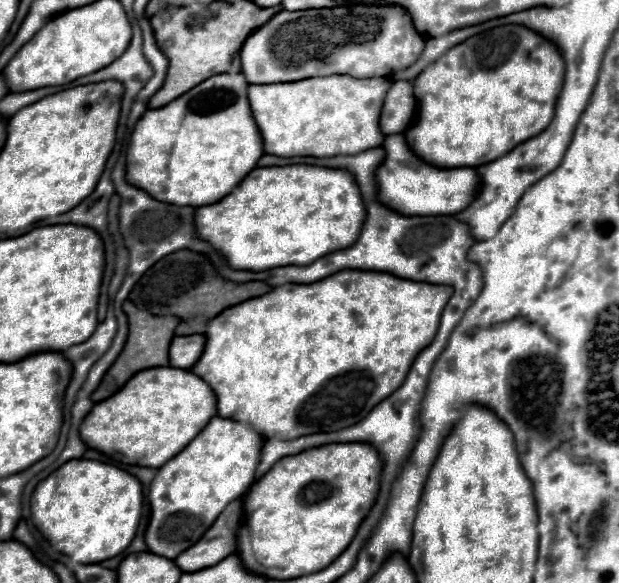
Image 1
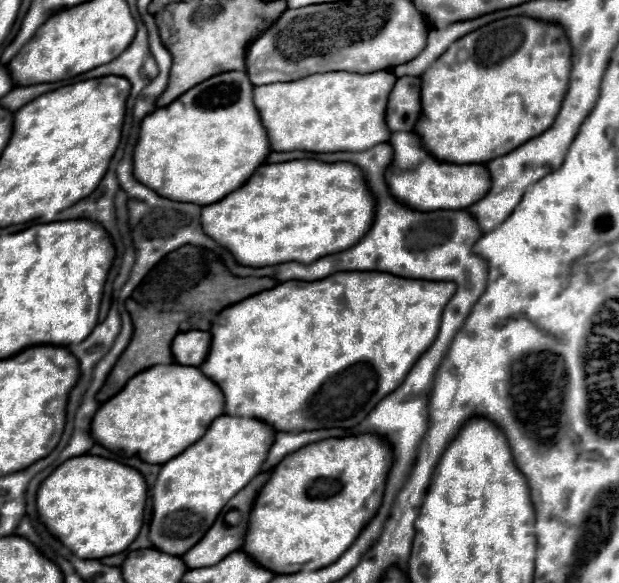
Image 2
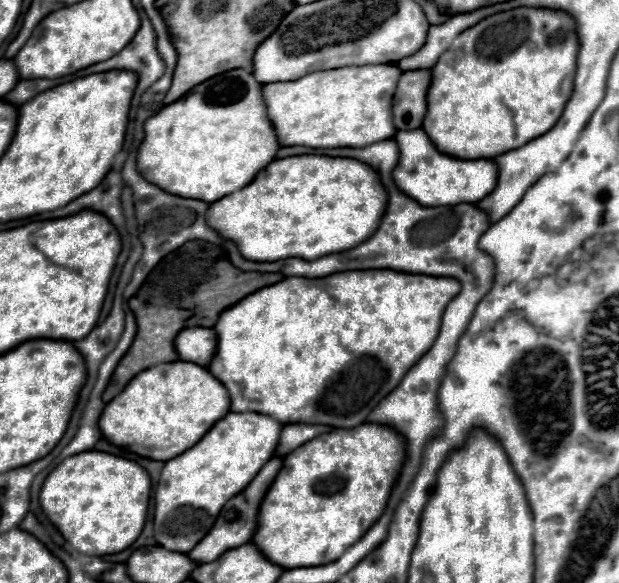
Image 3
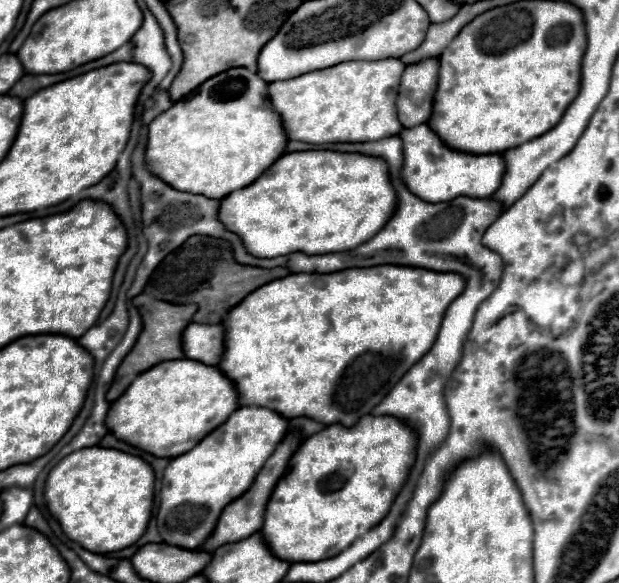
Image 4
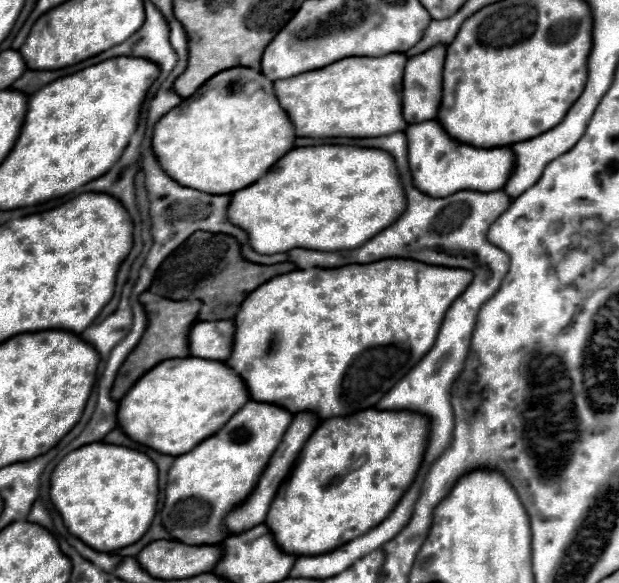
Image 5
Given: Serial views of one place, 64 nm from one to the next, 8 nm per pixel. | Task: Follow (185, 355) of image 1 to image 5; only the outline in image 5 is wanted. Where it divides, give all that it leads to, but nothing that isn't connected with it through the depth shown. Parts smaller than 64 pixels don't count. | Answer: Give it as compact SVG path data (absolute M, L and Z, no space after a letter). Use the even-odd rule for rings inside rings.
M196 322L190 330L190 356L204 360L226 360L232 350L234 322Z

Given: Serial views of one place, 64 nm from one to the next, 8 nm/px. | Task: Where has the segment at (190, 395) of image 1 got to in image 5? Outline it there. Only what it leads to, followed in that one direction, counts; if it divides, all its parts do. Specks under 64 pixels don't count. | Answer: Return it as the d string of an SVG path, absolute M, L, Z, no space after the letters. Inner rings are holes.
M164 360L158 368L140 376L134 386L118 400L118 428L138 444L154 448L160 454L180 456L194 444L212 436L230 420L238 408L248 402L244 382L224 364L214 360Z

